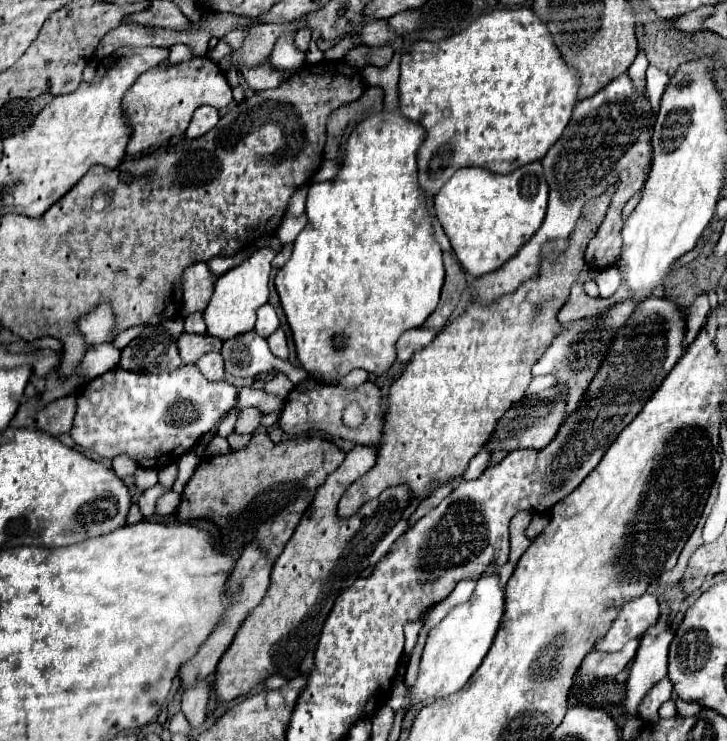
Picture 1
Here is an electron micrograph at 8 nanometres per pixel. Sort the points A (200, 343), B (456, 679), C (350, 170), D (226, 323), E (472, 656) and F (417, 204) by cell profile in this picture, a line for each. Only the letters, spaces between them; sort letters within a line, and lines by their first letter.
A
B E
C F
D

